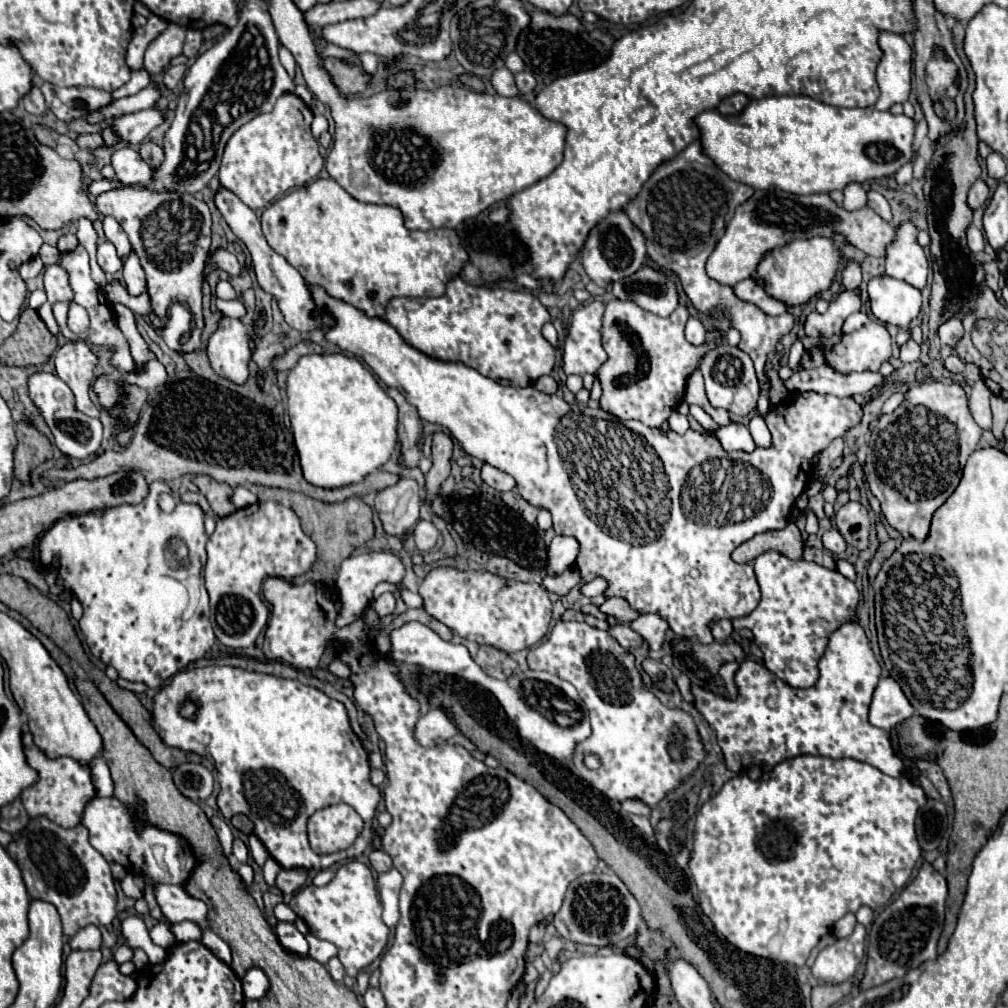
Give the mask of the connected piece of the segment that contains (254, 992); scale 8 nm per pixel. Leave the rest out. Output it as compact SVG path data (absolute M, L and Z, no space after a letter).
M252 968L246 972L246 976L242 978L242 986L244 986L244 996L250 1000L260 1000L266 990L268 990L268 978L262 970Z

